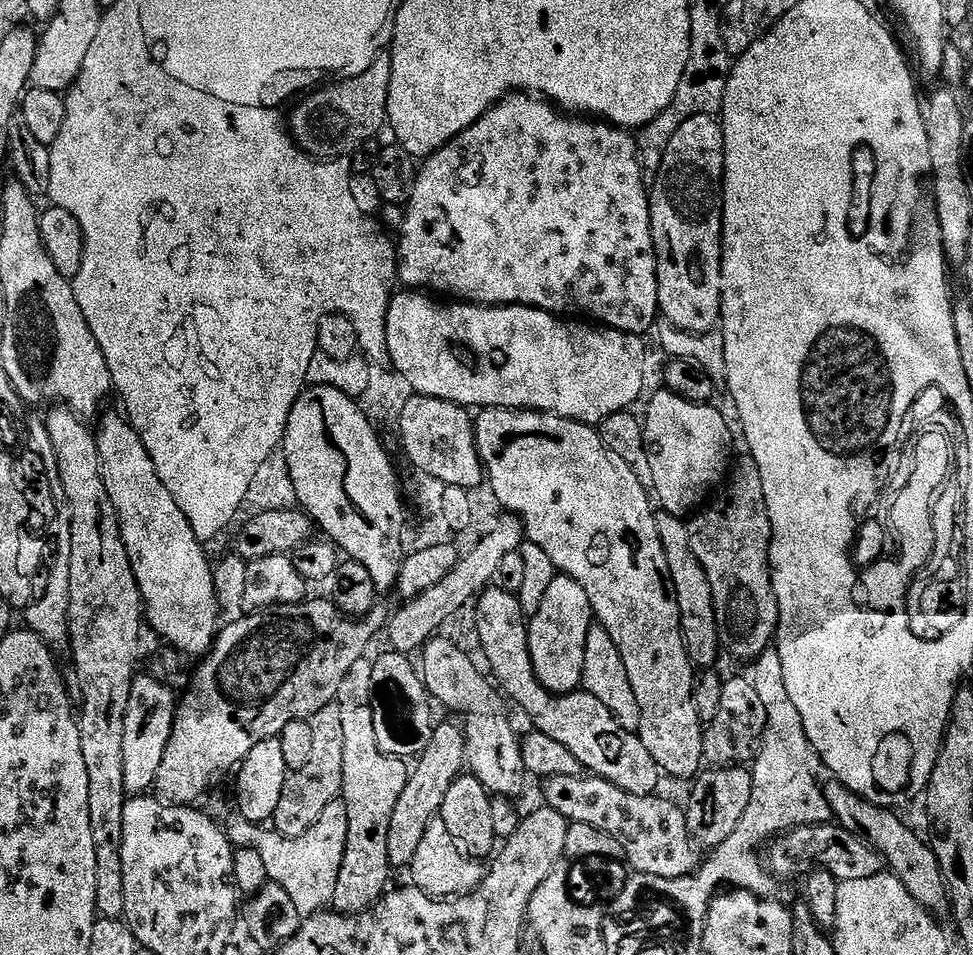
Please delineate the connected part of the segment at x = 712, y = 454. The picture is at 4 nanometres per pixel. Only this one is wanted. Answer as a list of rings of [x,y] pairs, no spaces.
[[[659,391],[653,394],[648,413],[642,416],[646,469],[652,475],[650,488],[659,507],[684,518],[695,513],[725,483],[733,459],[732,432],[723,414],[711,403],[695,404],[673,392]]]

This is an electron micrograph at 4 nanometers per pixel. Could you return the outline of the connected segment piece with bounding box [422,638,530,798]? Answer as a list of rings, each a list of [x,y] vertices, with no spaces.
[[[433,638],[429,640],[422,649],[422,655],[424,655],[422,675],[424,685],[428,687],[428,694],[433,701],[440,703],[441,700],[450,711],[457,712],[461,716],[459,719],[462,721],[464,737],[466,738],[466,750],[468,751],[466,764],[471,775],[478,777],[482,782],[482,786],[487,788],[492,796],[517,798],[516,796],[523,794],[524,787],[530,782],[530,776],[525,771],[523,764],[521,737],[519,735],[516,737],[516,728],[512,725],[511,718],[508,717],[509,705],[506,703],[505,697],[494,687],[493,681],[487,675],[484,677],[476,669],[475,662],[454,641],[440,639]]]

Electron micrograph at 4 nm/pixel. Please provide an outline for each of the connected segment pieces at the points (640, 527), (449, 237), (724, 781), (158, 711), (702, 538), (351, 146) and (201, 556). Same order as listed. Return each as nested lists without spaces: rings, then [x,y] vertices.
[[[485,408],[475,417],[474,423],[476,426],[476,449],[480,455],[480,461],[484,463],[487,487],[492,487],[492,492],[496,495],[497,502],[504,507],[505,513],[519,518],[520,523],[524,526],[526,540],[540,546],[542,550],[546,550],[556,567],[557,573],[574,578],[574,582],[578,582],[578,586],[582,586],[582,590],[586,590],[586,598],[590,598],[593,617],[604,627],[606,634],[610,634],[610,638],[614,638],[614,642],[622,654],[622,662],[626,662],[626,674],[630,674],[630,686],[634,686],[634,698],[638,698],[638,706],[640,707],[638,735],[646,746],[646,750],[650,750],[650,758],[654,758],[654,762],[660,767],[661,773],[668,775],[669,772],[670,775],[677,776],[680,780],[690,779],[689,781],[691,781],[701,771],[700,764],[705,763],[705,725],[701,723],[695,706],[693,696],[694,665],[688,659],[688,651],[682,638],[680,607],[674,590],[674,582],[670,578],[670,562],[666,562],[666,550],[662,550],[662,538],[658,538],[654,500],[645,481],[643,484],[636,477],[637,469],[633,465],[622,462],[622,458],[618,458],[618,454],[610,454],[610,450],[606,450],[600,433],[595,427],[580,424],[576,420],[567,420],[554,415],[552,412],[533,412],[515,408]]]
[[[509,94],[489,110],[474,126],[455,136],[445,148],[423,161],[416,177],[414,194],[409,198],[404,222],[398,236],[398,280],[405,289],[423,290],[439,294],[456,302],[503,306],[524,304],[528,308],[541,308],[561,318],[583,318],[620,332],[645,334],[657,327],[660,303],[658,302],[658,274],[656,273],[656,247],[652,237],[649,189],[640,167],[638,140],[631,131],[596,118],[577,118],[565,114],[547,99],[532,94]]]
[[[744,766],[712,768],[706,772],[695,781],[696,789],[693,790],[688,804],[686,803],[686,815],[693,841],[701,849],[715,850],[726,838],[730,838],[730,834],[737,829],[746,813],[746,806],[750,804],[752,772]]]
[[[137,675],[132,681],[130,706],[126,706],[126,730],[122,734],[122,770],[124,790],[129,797],[142,796],[153,791],[162,758],[166,758],[166,746],[176,725],[178,696],[164,685],[163,679],[155,675]]]
[[[744,454],[744,457],[738,460],[731,469],[730,479],[723,491],[707,507],[697,511],[687,521],[687,525],[690,547],[694,550],[698,562],[702,562],[702,570],[706,570],[706,578],[710,578],[720,647],[736,660],[755,662],[765,651],[773,647],[776,629],[780,627],[780,607],[772,585],[772,567],[770,566],[772,523],[766,506],[766,494],[762,494],[762,474],[758,474],[758,466],[750,454]]]
[[[380,55],[380,62],[372,67],[368,76],[358,74],[352,80],[341,80],[331,86],[324,86],[313,91],[311,95],[304,98],[309,98],[309,100],[301,99],[299,101],[301,104],[292,112],[292,120],[290,116],[290,135],[292,139],[296,141],[300,149],[307,152],[309,156],[315,156],[318,160],[339,160],[351,157],[359,151],[364,143],[377,139],[383,128],[385,131],[388,124],[388,95],[390,94],[388,74],[388,60]]]
[[[119,411],[116,412],[110,413],[101,422],[100,429],[97,427],[94,435],[100,455],[102,478],[106,482],[106,494],[110,494],[110,502],[114,502],[114,510],[118,514],[122,542],[126,546],[134,578],[140,587],[147,627],[149,624],[166,643],[173,644],[178,651],[203,658],[212,651],[222,627],[217,577],[212,577],[212,564],[204,553],[205,545],[194,534],[190,522],[186,522],[186,514],[182,514],[178,502],[174,502],[174,494],[170,494],[170,490],[162,486],[162,478],[158,478],[158,470],[154,470],[154,462],[142,438],[134,430],[134,426]]]

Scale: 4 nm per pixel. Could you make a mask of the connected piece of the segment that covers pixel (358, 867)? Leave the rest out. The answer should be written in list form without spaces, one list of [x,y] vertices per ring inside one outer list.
[[[371,707],[348,708],[342,722],[342,799],[348,815],[346,854],[342,858],[342,870],[338,874],[338,886],[334,890],[331,907],[346,916],[357,916],[373,908],[385,895],[388,884],[388,840],[390,814],[406,790],[410,768],[403,759],[387,756],[378,746],[374,734],[374,714]]]

